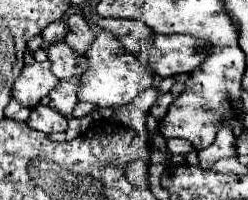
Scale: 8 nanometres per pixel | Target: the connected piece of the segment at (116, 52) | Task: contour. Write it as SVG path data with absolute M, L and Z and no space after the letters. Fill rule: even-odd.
M100 30L92 42L92 46L86 52L88 58L88 72L80 76L78 96L82 102L92 102L98 106L124 106L130 104L144 88L148 88L154 80L154 76L144 68L144 64L116 40L108 30ZM138 84L138 94L136 94Z

